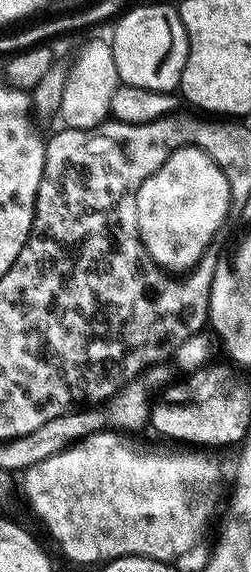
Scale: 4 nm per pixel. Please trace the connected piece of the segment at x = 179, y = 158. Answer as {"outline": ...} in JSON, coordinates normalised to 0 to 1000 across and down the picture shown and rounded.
{"outline":[[[781,253],[721,255],[566,320],[550,339],[562,423],[661,476],[757,476],[821,448],[841,421],[920,369],[916,327],[884,295]]]}

